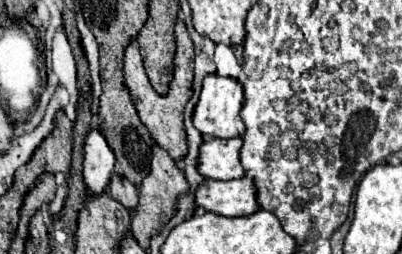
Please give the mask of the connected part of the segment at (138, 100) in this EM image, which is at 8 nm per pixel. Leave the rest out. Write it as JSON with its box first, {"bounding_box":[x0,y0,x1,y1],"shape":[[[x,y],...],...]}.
{"bounding_box":[124,20,194,160],"shape":[[[176,20],[174,26],[174,36],[176,36],[176,52],[173,61],[174,74],[168,94],[160,96],[152,84],[148,82],[148,76],[144,72],[144,64],[142,64],[142,56],[138,50],[136,40],[132,38],[130,44],[124,50],[124,78],[126,78],[126,86],[130,90],[130,96],[134,100],[134,106],[138,110],[140,120],[144,122],[144,126],[148,128],[148,132],[152,134],[152,138],[174,158],[174,160],[182,160],[186,156],[186,132],[184,132],[184,106],[192,96],[190,84],[192,84],[192,70],[194,70],[194,44],[188,36],[188,30],[184,26],[182,20]]]}

